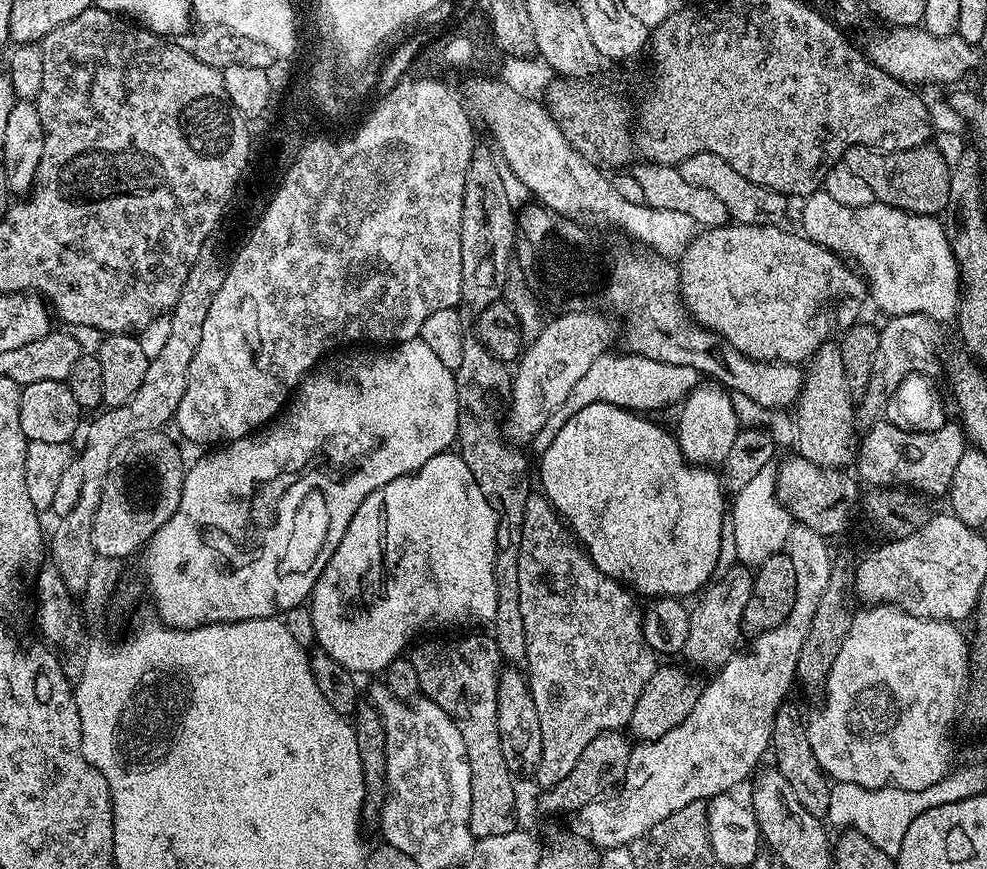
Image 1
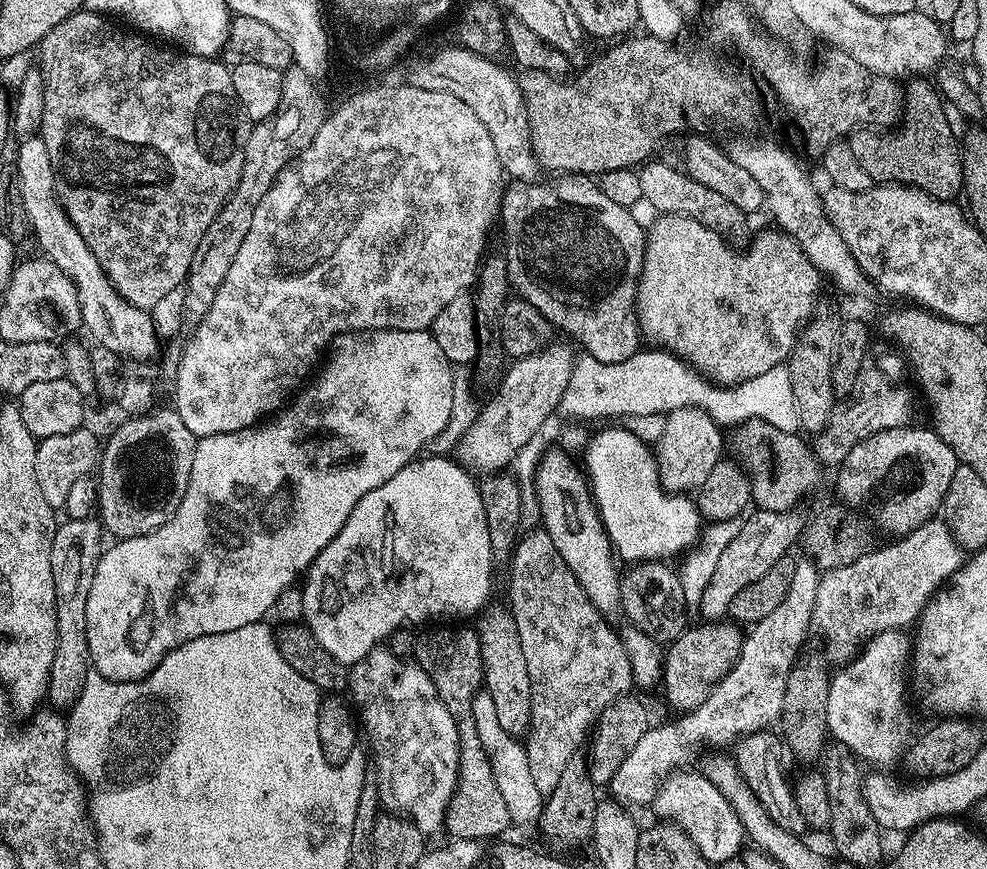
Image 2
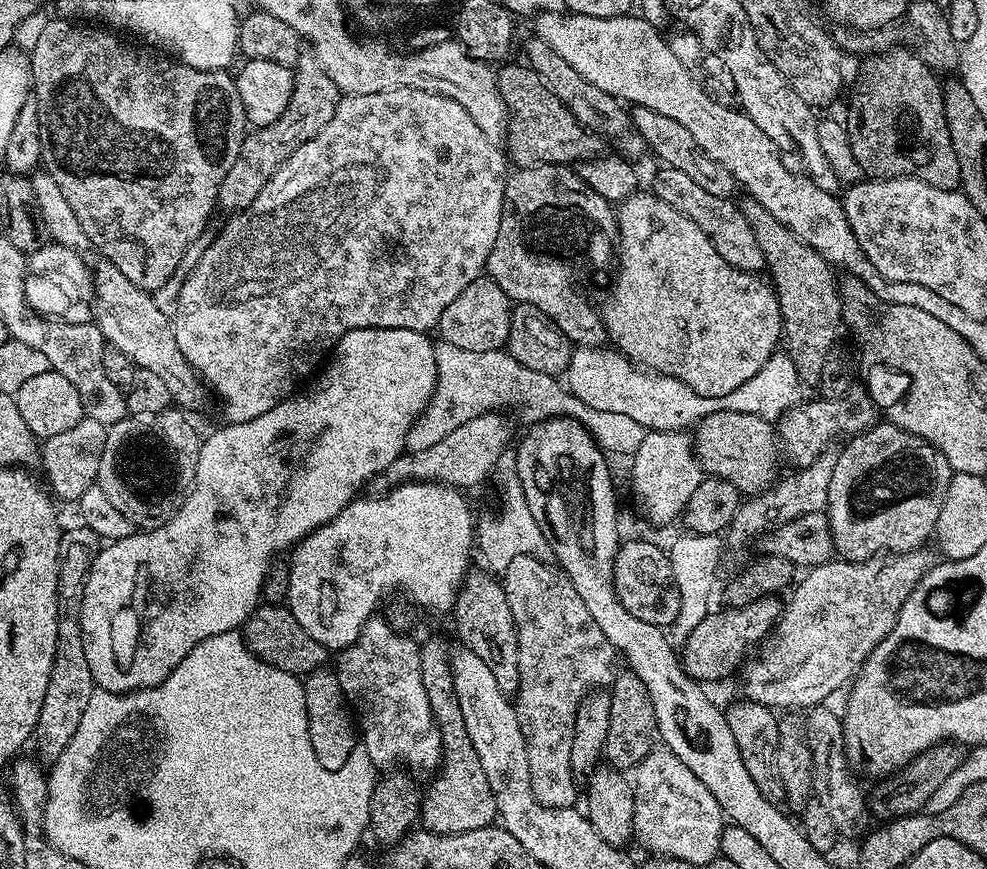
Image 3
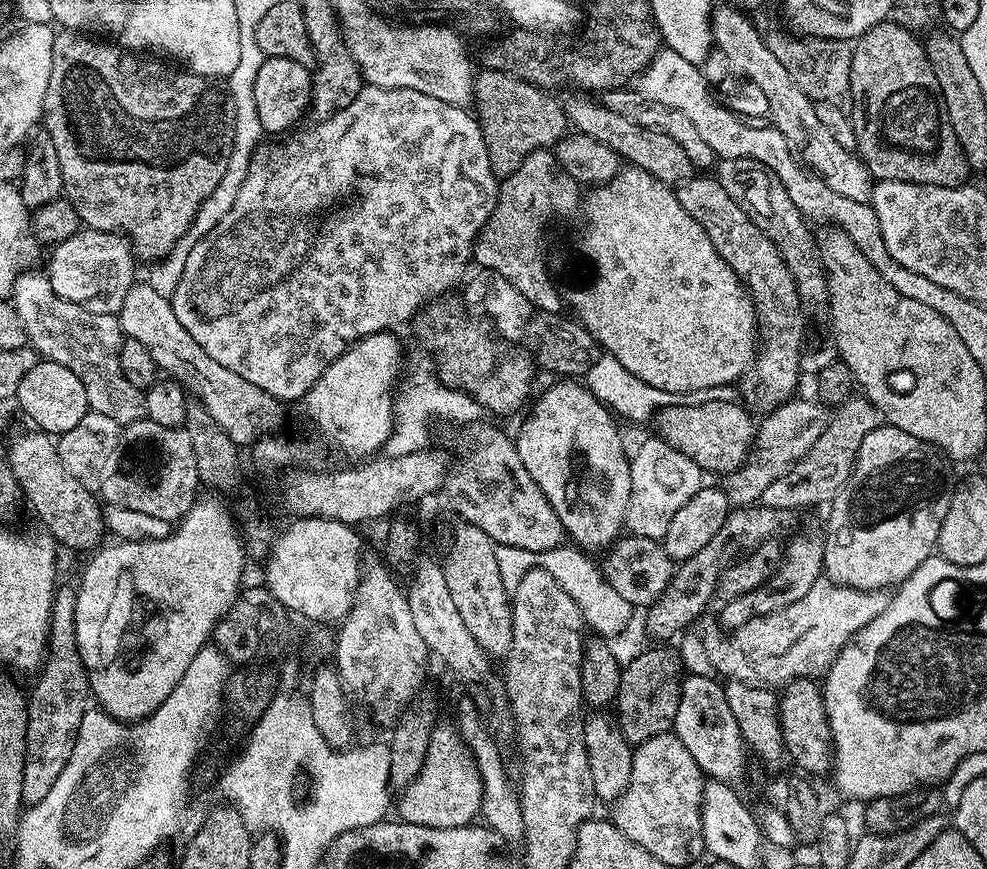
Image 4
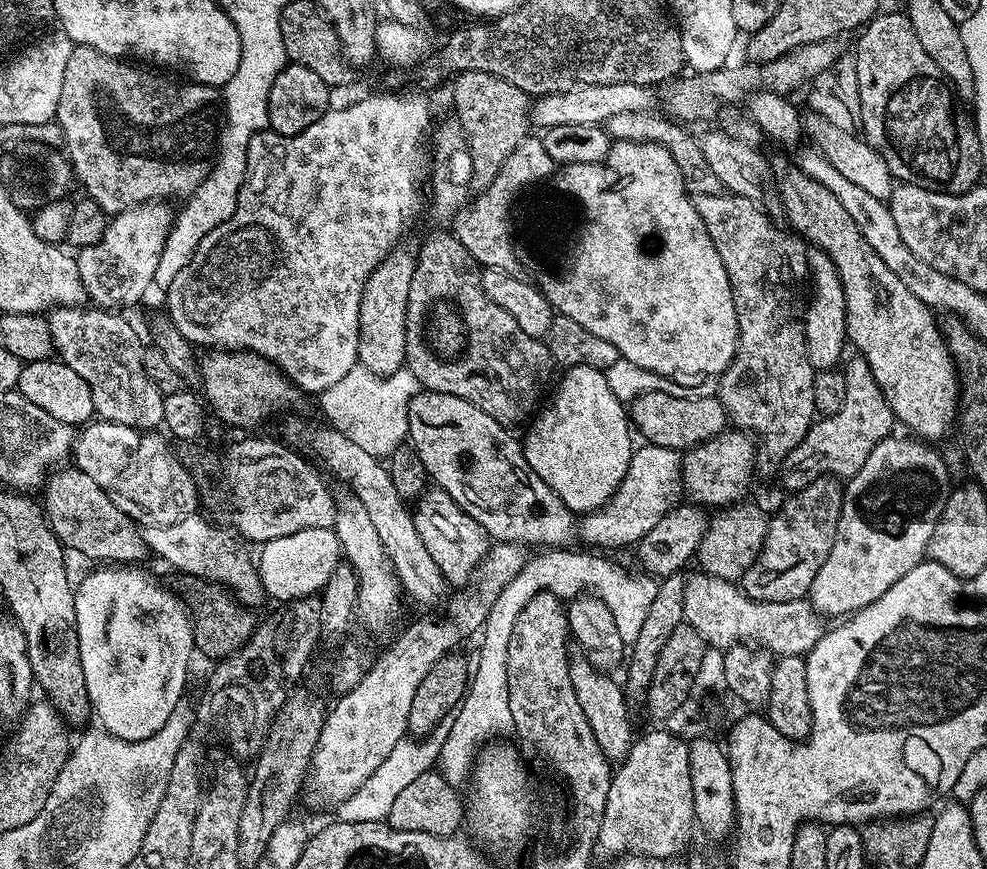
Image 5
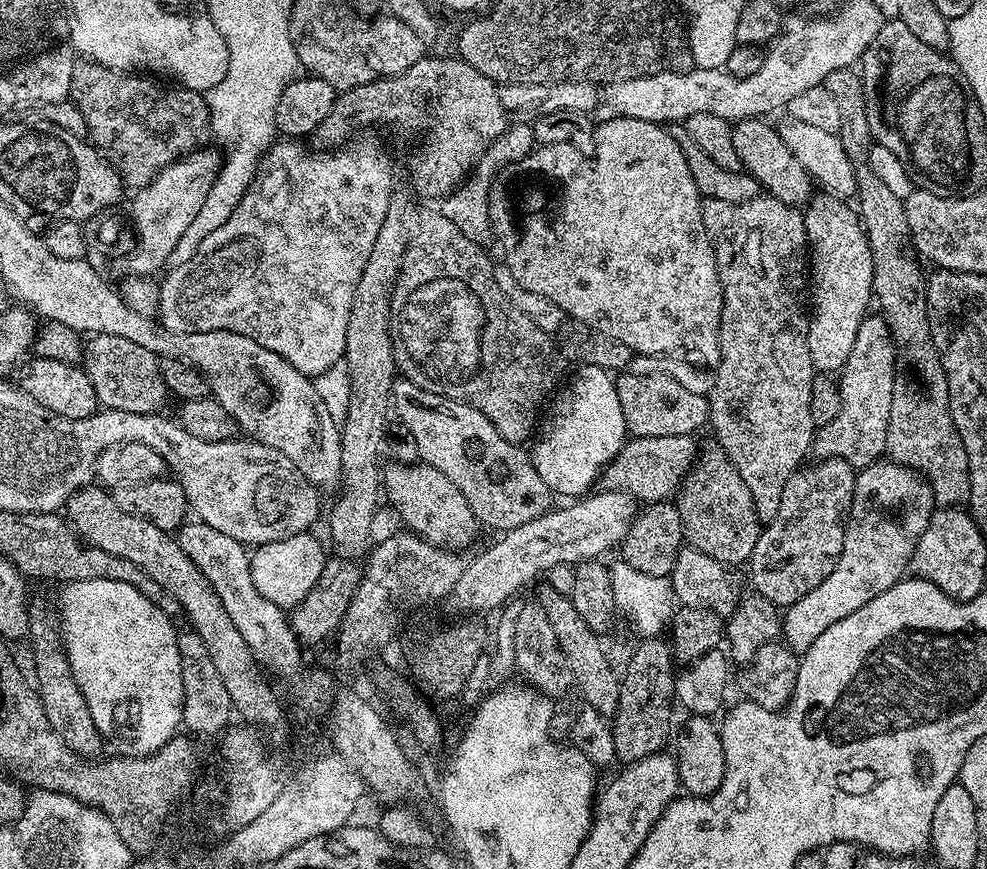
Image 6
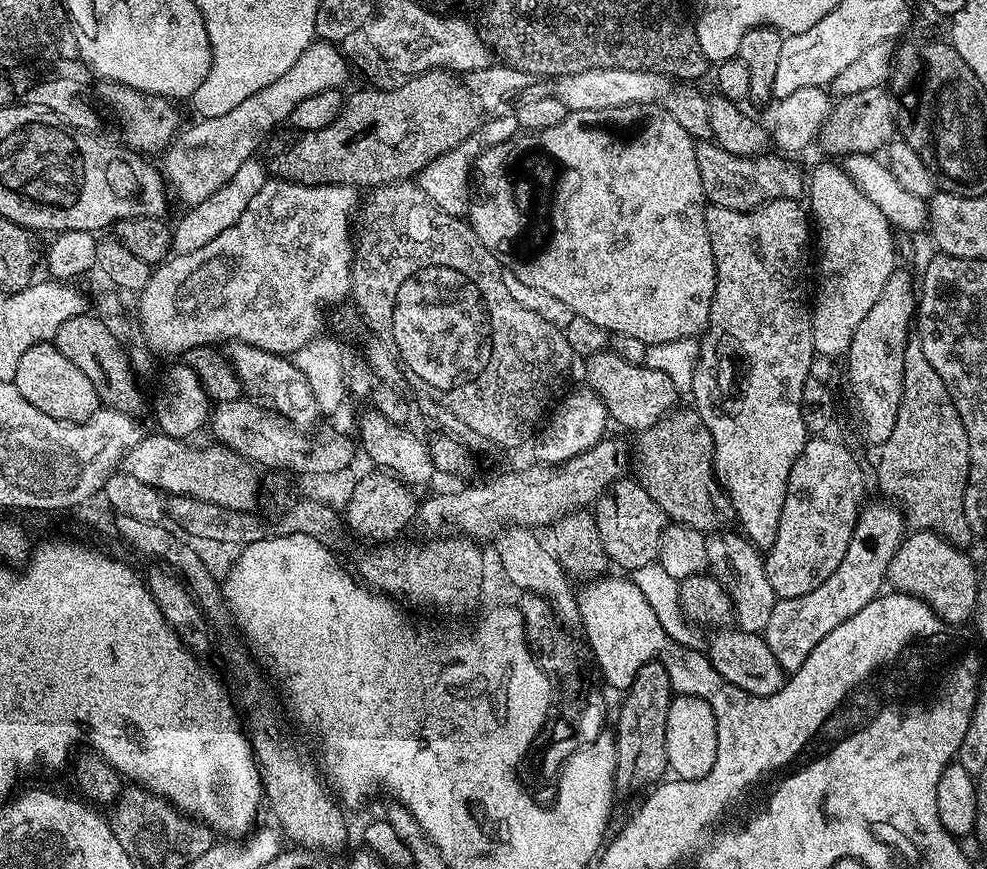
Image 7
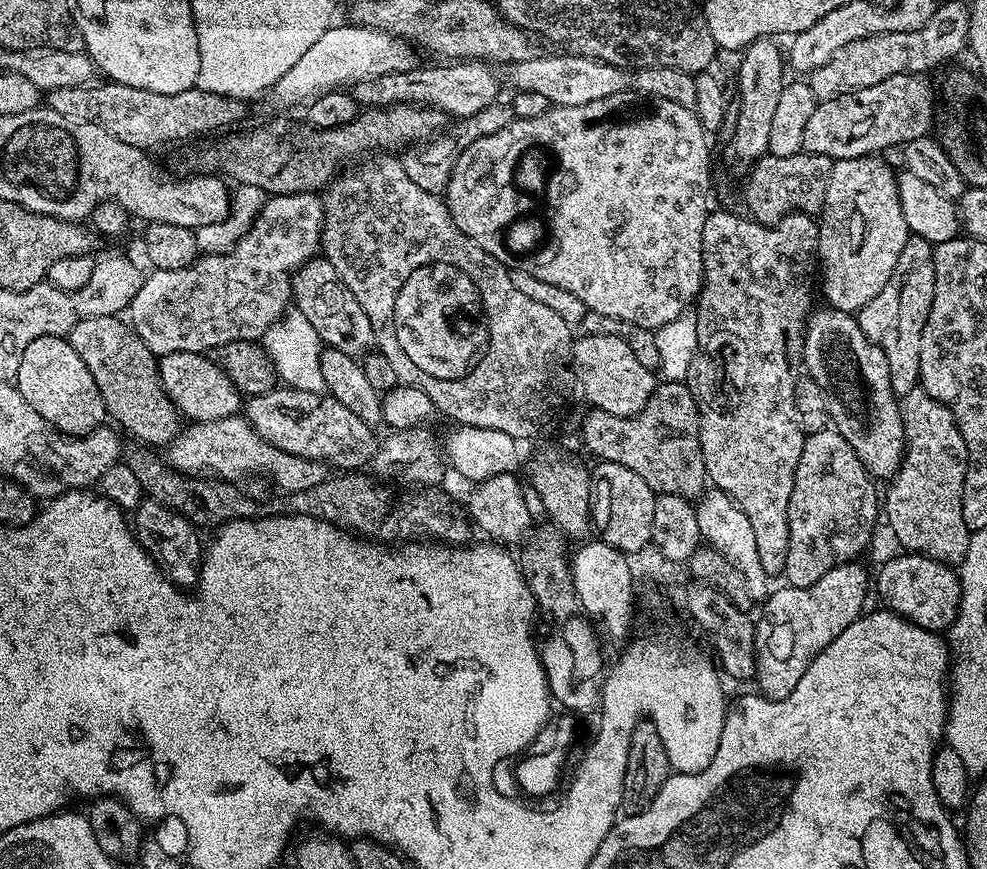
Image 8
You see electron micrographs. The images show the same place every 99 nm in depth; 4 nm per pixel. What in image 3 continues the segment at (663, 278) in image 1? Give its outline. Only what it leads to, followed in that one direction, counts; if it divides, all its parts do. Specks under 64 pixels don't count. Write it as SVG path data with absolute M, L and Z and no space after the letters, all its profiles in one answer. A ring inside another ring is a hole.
M535 164L533 168L516 168L515 171L504 181L504 201L502 202L502 218L498 222L498 238L494 238L494 250L490 250L490 258L486 265L487 275L502 286L502 290L508 295L509 300L516 304L529 304L538 310L551 323L559 328L560 333L567 340L571 340L573 345L584 347L601 347L608 340L608 331L604 329L604 318L599 307L596 308L588 301L588 296L584 293L584 283L591 278L595 272L604 272L608 267L611 269L614 264L614 257L618 252L618 229L616 227L617 209L602 194L594 194L586 182L582 182L579 171L563 164Z

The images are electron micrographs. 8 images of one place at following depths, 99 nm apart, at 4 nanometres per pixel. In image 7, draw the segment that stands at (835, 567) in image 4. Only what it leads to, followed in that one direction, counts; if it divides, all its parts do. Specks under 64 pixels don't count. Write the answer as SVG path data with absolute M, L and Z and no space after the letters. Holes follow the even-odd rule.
M868 502L861 507L846 558L842 558L838 570L834 570L822 586L793 600L777 599L774 614L770 614L770 622L764 628L762 638L770 646L777 662L784 667L785 673L797 672L814 646L818 646L830 630L854 618L862 606L881 595L883 588L880 587L885 587L890 562L906 535L906 523L900 508L888 502L881 503Z

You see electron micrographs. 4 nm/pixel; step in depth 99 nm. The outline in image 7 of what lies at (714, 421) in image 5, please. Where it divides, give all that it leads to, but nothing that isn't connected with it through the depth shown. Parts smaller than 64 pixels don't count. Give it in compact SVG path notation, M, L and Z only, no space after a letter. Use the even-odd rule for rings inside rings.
M616 350L597 352L587 361L587 364L587 387L600 395L609 417L615 423L617 420L622 427L629 428L633 434L639 434L654 427L663 416L677 407L678 393L674 382L670 382L670 378L666 378L662 370L631 364Z

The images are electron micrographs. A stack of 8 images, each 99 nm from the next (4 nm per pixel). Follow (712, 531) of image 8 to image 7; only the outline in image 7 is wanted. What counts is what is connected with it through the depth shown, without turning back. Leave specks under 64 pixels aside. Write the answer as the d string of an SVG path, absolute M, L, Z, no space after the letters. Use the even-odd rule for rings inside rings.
M714 534L709 537L708 568L710 569L711 575L720 581L720 584L724 587L724 592L732 599L732 616L734 617L735 627L739 631L749 634L763 633L764 628L770 622L770 614L774 614L774 606L778 599L774 594L774 588L770 586L770 582L766 578L764 556L762 555L761 549L752 545L743 535L724 535Z

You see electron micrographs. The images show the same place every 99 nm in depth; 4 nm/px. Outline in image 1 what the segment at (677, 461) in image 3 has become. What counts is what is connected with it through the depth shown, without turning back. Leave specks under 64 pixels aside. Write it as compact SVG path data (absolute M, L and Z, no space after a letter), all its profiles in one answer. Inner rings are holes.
M715 382L701 383L684 397L682 418L674 427L674 435L682 454L690 463L701 466L723 465L726 454L730 454L730 446L742 427L732 401L733 397Z

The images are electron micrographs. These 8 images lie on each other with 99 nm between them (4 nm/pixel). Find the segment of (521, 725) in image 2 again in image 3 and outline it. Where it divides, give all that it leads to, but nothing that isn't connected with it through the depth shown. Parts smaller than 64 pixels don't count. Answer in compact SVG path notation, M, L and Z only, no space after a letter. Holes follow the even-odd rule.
M472 570L464 578L464 584L460 587L454 605L456 632L460 635L460 644L486 662L487 669L494 674L499 689L507 694L515 694L520 685L520 675L514 614L510 614L510 602L506 602L503 583L487 571L484 572Z

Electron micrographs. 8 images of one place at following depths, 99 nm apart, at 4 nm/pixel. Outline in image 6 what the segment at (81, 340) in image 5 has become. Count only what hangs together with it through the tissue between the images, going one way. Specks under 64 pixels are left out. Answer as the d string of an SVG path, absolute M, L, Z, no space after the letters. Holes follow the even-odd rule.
M95 334L89 340L92 341L82 348L82 367L104 408L130 410L130 414L150 414L163 409L164 399L169 399L170 393L153 352L130 342L130 338L118 338L114 334Z

